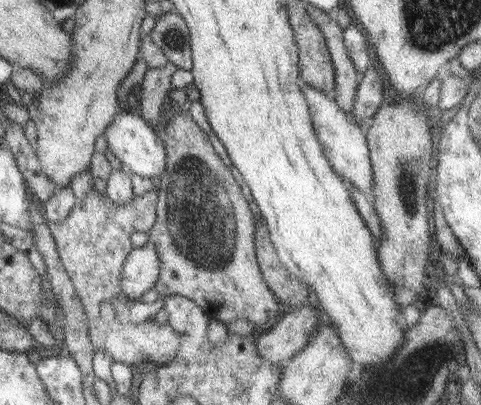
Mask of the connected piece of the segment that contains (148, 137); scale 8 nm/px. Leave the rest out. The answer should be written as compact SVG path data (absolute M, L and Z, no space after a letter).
M122 111L109 123L104 132L107 149L121 161L125 168L137 176L153 179L167 170L167 150L163 138L147 124L142 116Z

